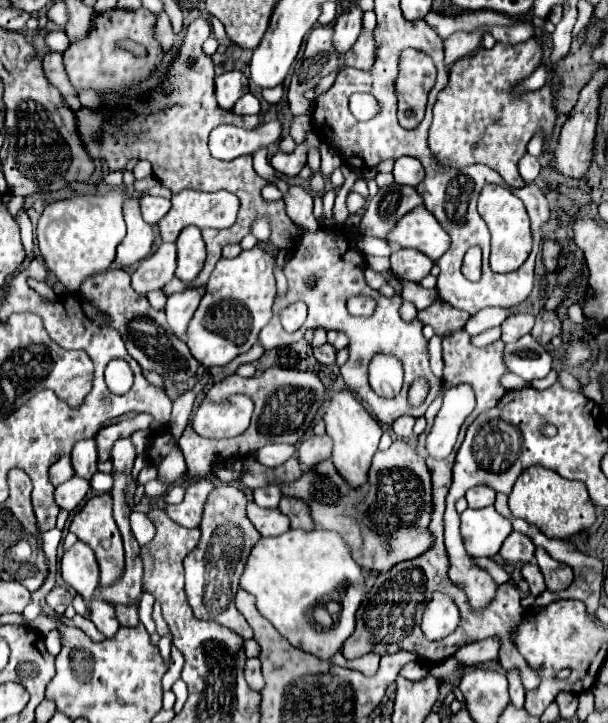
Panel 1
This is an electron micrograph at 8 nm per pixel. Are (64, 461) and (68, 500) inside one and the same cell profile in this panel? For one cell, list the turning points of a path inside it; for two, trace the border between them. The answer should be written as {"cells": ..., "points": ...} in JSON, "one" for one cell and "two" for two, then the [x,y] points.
{"cells":"two","points":[[56,487],[63,484],[63,482],[67,482],[67,480],[70,480],[75,474]]}

